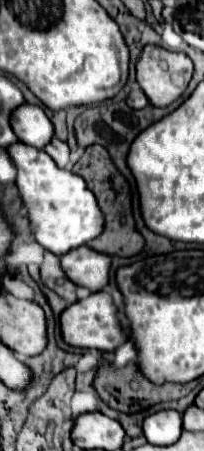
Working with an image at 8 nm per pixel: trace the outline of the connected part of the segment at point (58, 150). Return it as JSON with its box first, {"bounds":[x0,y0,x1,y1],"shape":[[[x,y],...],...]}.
{"bounds":[43,138,69,168],"shape":[[[53,138],[45,148],[43,148],[59,168],[65,168],[65,164],[69,162],[69,148],[65,142],[61,142],[59,138]]]}

